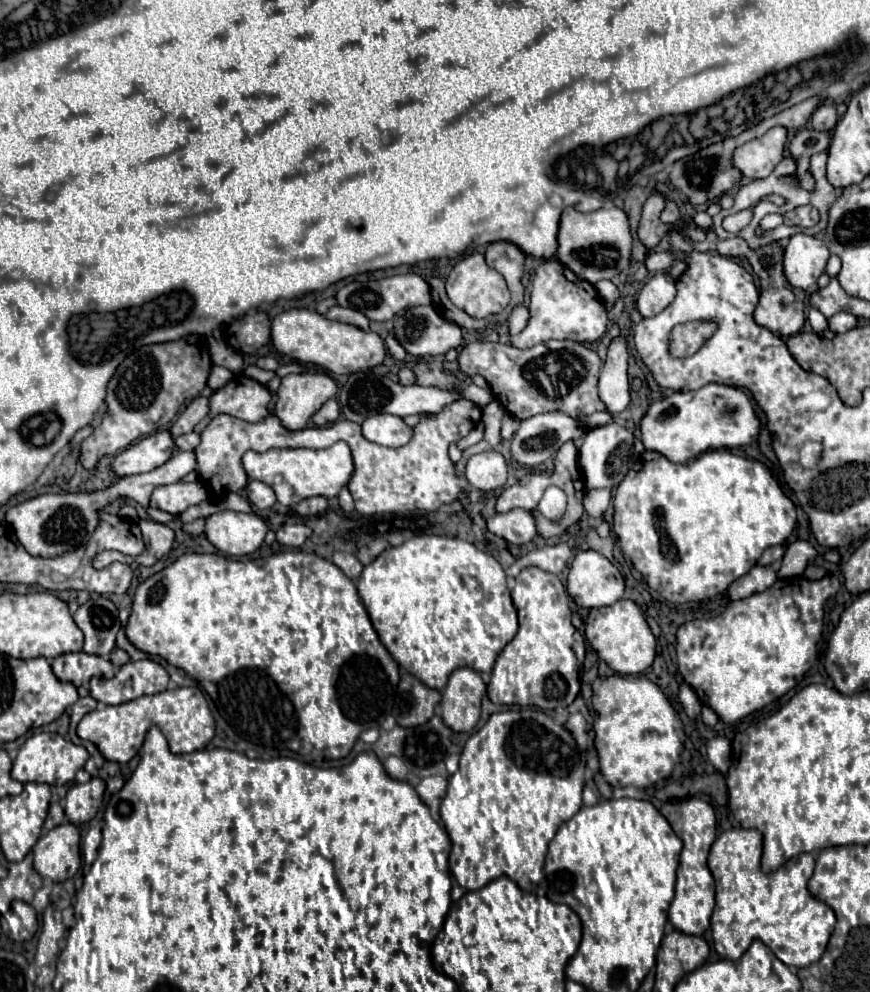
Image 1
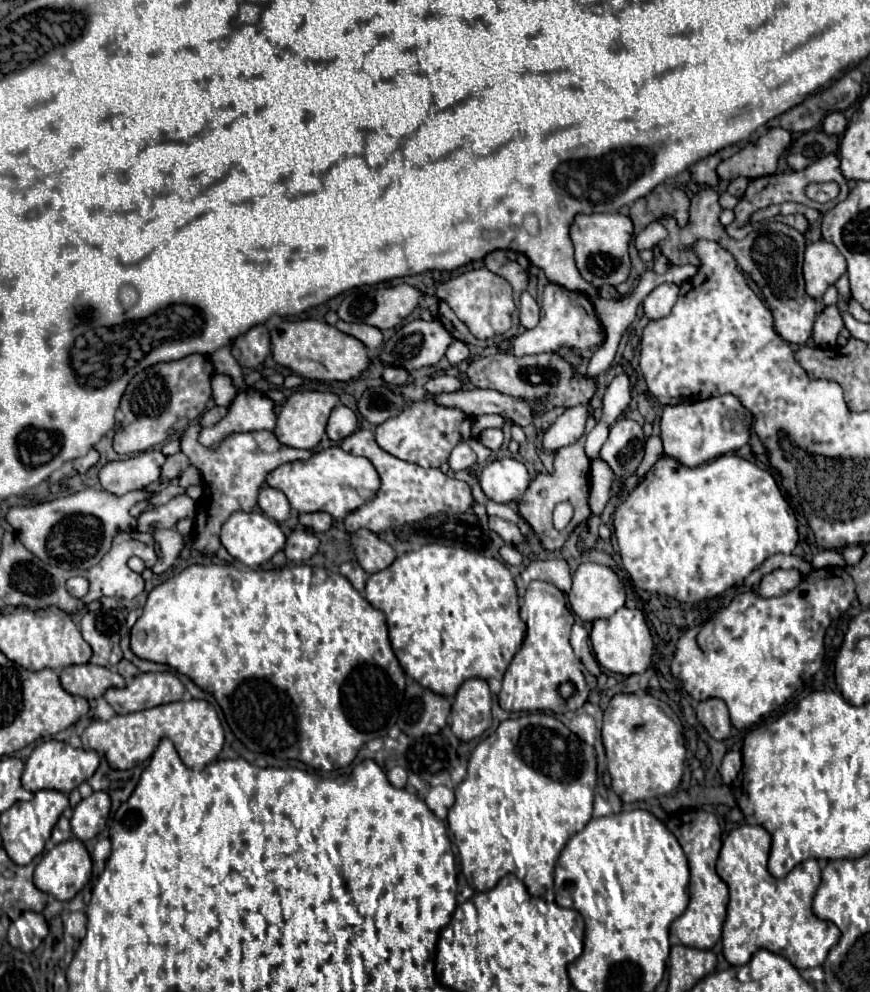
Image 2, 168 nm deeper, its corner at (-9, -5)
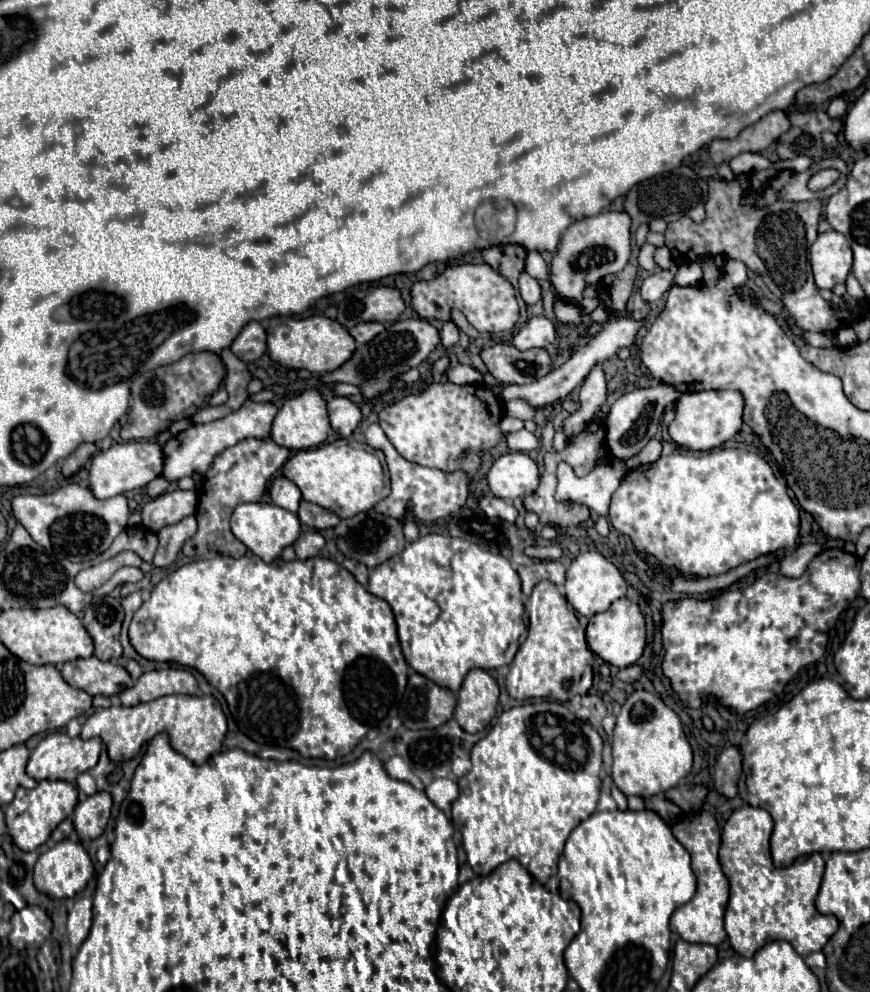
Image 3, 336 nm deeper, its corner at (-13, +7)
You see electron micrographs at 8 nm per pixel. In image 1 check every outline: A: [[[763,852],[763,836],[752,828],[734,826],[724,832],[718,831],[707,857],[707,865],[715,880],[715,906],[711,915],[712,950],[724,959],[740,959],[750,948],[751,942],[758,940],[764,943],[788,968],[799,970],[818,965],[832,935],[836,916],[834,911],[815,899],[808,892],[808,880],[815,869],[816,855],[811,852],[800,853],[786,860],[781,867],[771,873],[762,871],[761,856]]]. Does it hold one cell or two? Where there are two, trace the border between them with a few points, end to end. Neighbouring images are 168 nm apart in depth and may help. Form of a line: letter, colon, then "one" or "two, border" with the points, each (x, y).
A: one

